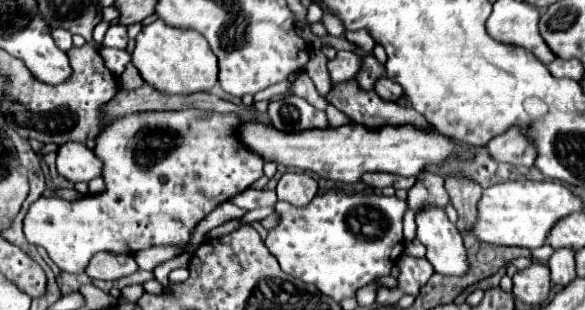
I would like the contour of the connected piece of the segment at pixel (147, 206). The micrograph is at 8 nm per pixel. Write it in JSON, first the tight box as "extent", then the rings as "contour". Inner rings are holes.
{"extent":[25,109,263,273],"contour":[[[183,109],[183,111],[141,111],[141,113],[131,113],[131,115],[123,115],[113,119],[109,125],[103,127],[103,131],[99,133],[99,137],[95,139],[95,155],[103,161],[103,179],[107,189],[99,195],[89,195],[81,201],[65,201],[61,197],[41,197],[37,199],[27,217],[25,217],[25,237],[29,243],[45,247],[45,251],[49,253],[49,257],[53,259],[53,263],[69,273],[83,273],[89,259],[99,253],[99,251],[109,251],[109,253],[137,253],[141,249],[147,247],[155,247],[155,245],[185,245],[191,237],[193,227],[205,217],[209,215],[217,205],[225,203],[227,199],[235,197],[237,193],[245,191],[251,187],[251,183],[255,183],[259,177],[263,177],[263,159],[259,159],[259,155],[255,155],[253,151],[247,151],[247,147],[241,147],[239,143],[239,135],[235,137],[235,127],[239,127],[241,119],[235,119],[235,115],[215,115],[215,111],[195,111],[195,109]],[[161,177],[167,177],[167,183],[161,183]]]}

